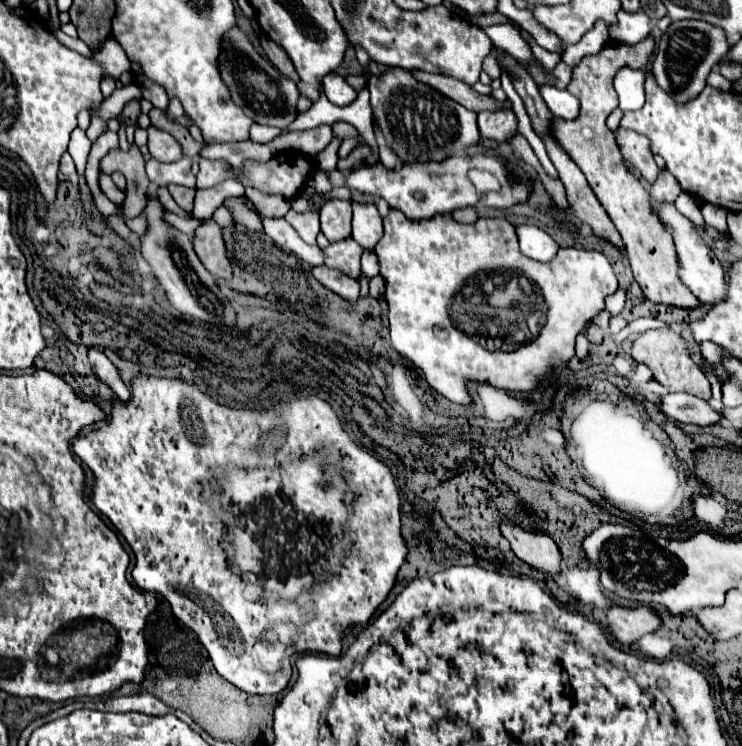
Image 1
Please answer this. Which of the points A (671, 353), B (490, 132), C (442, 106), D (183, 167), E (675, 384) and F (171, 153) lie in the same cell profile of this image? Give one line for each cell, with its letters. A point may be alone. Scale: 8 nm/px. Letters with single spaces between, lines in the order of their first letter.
A E
B
C
D
F

